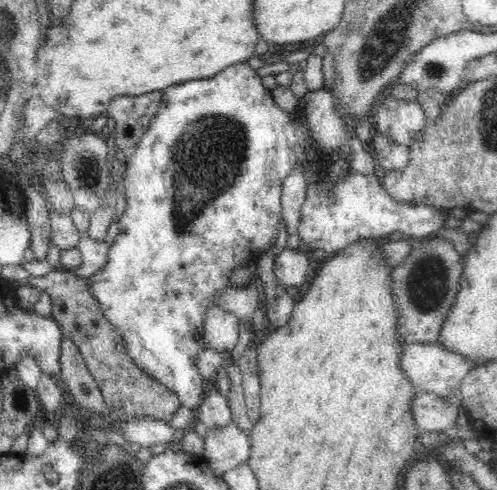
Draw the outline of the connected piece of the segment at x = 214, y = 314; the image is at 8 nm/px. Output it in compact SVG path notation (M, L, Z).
M212 304L206 310L204 318L204 339L206 346L215 351L233 350L240 341L238 332L241 331L239 320L222 307Z

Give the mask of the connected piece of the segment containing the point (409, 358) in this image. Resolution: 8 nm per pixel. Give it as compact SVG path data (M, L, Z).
M418 343L405 345L402 356L400 356L400 369L417 389L440 395L459 407L462 406L462 399L460 399L461 380L474 369L474 363L470 363L466 357L462 357L462 355L452 352L438 343Z

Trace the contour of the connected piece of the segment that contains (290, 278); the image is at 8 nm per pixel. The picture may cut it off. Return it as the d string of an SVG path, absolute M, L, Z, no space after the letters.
M285 248L278 253L274 262L274 275L280 285L300 286L306 282L310 270L310 258L300 249Z

